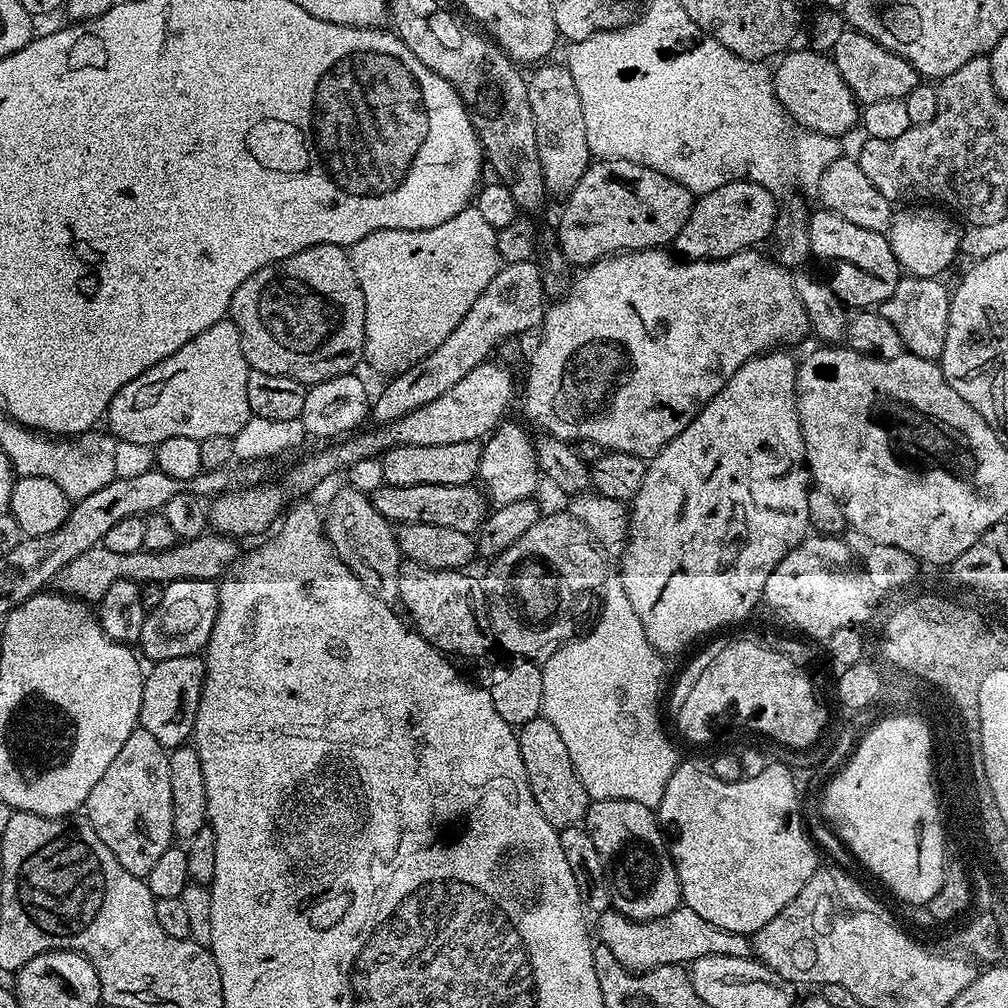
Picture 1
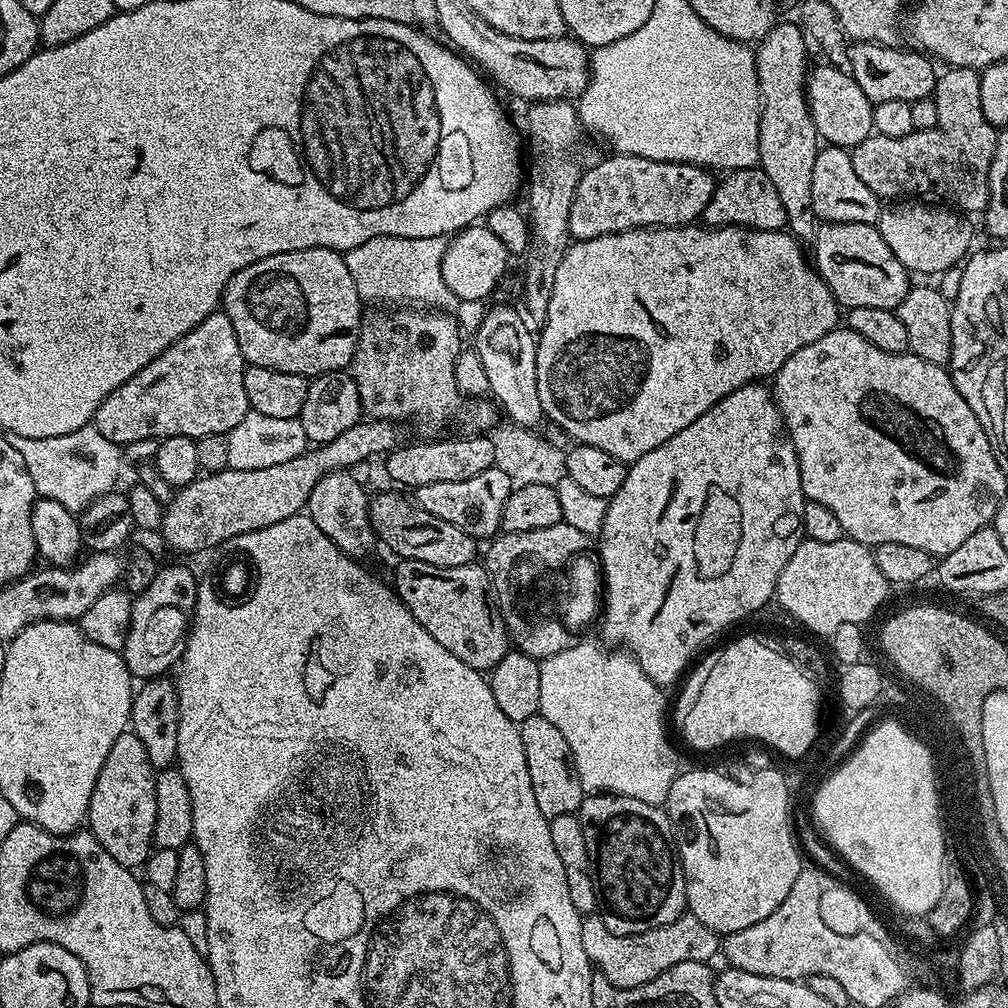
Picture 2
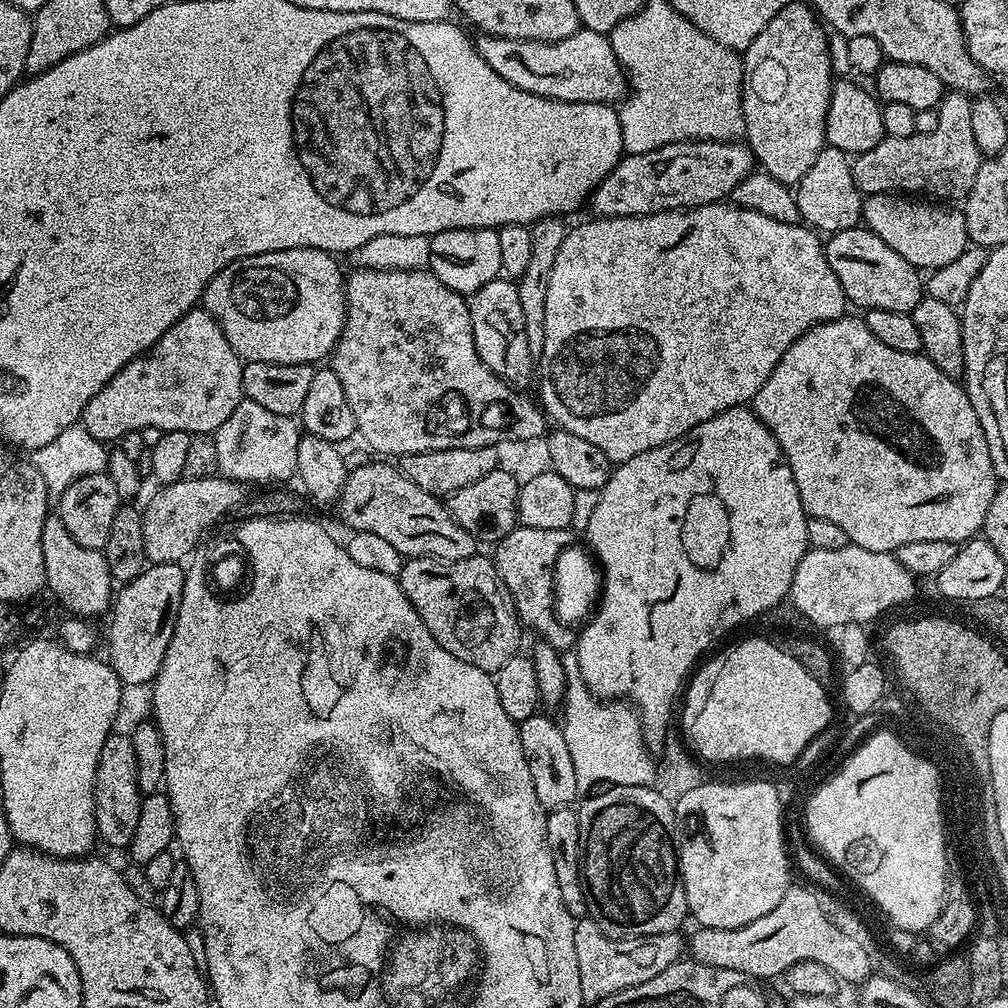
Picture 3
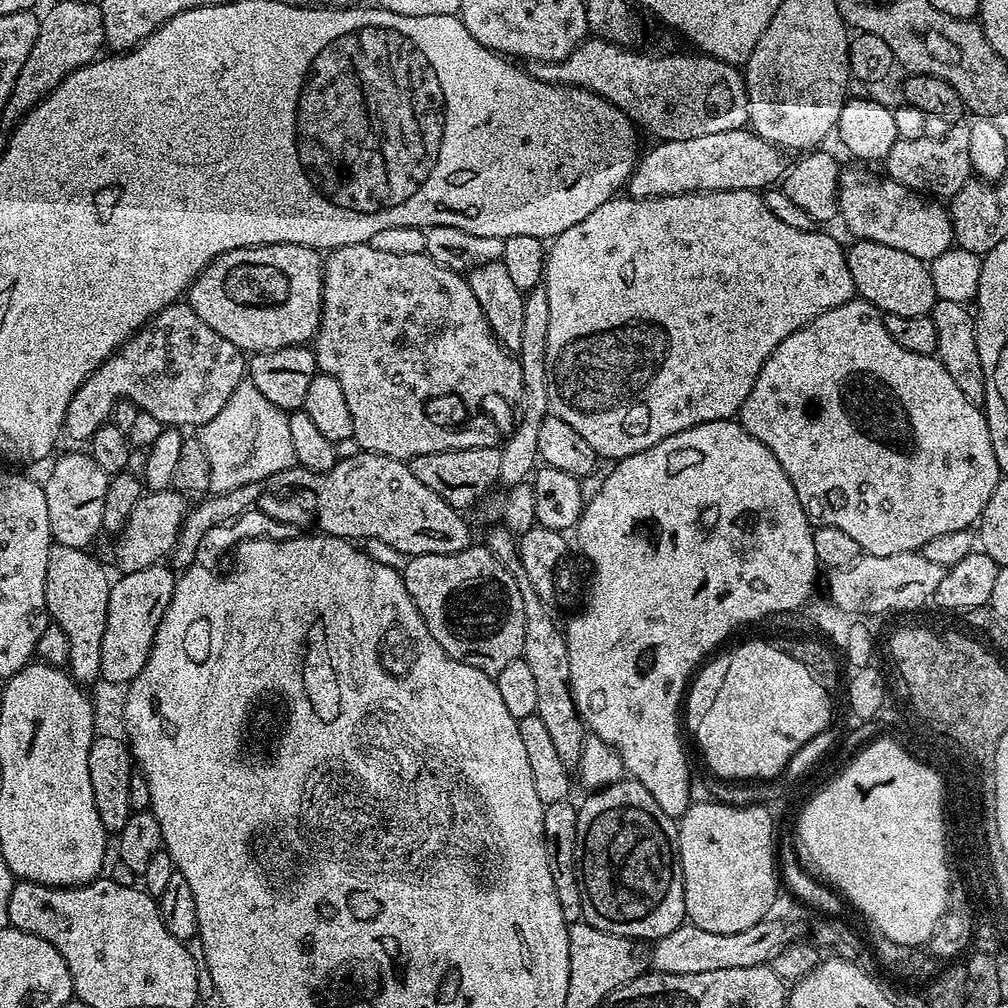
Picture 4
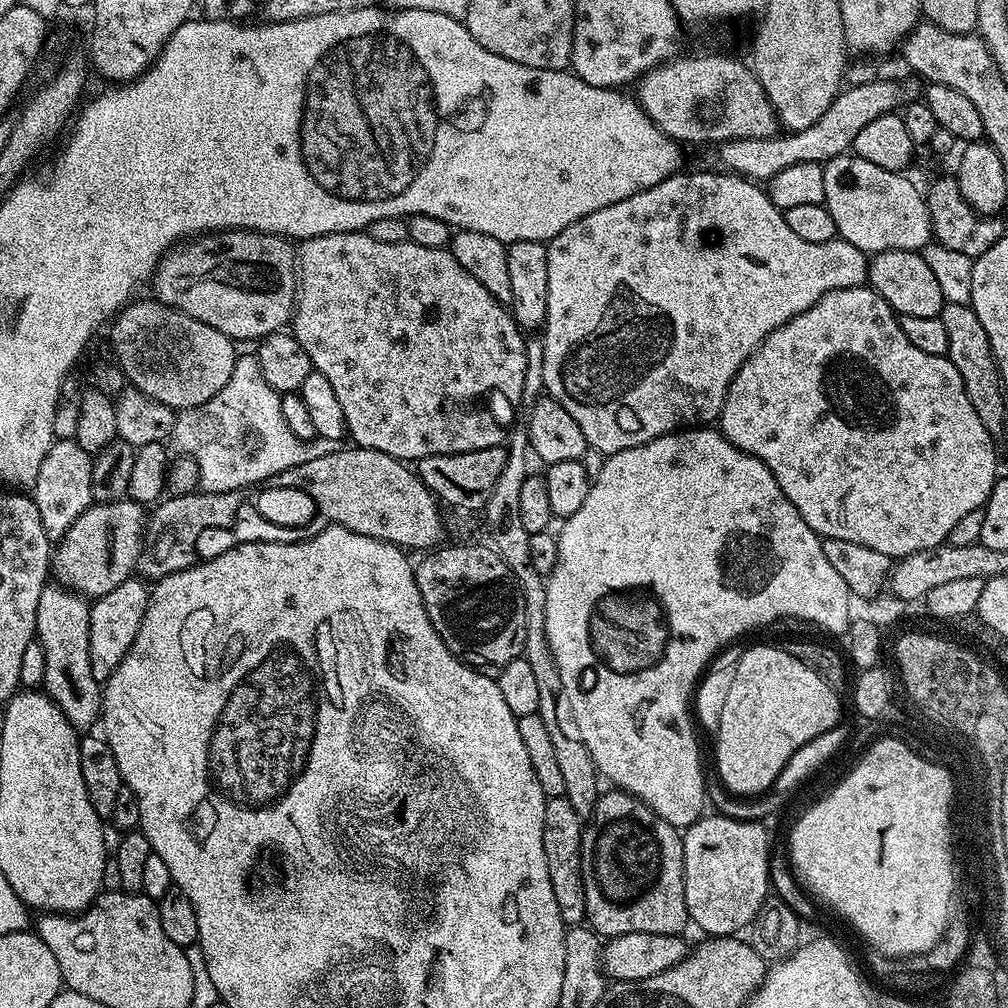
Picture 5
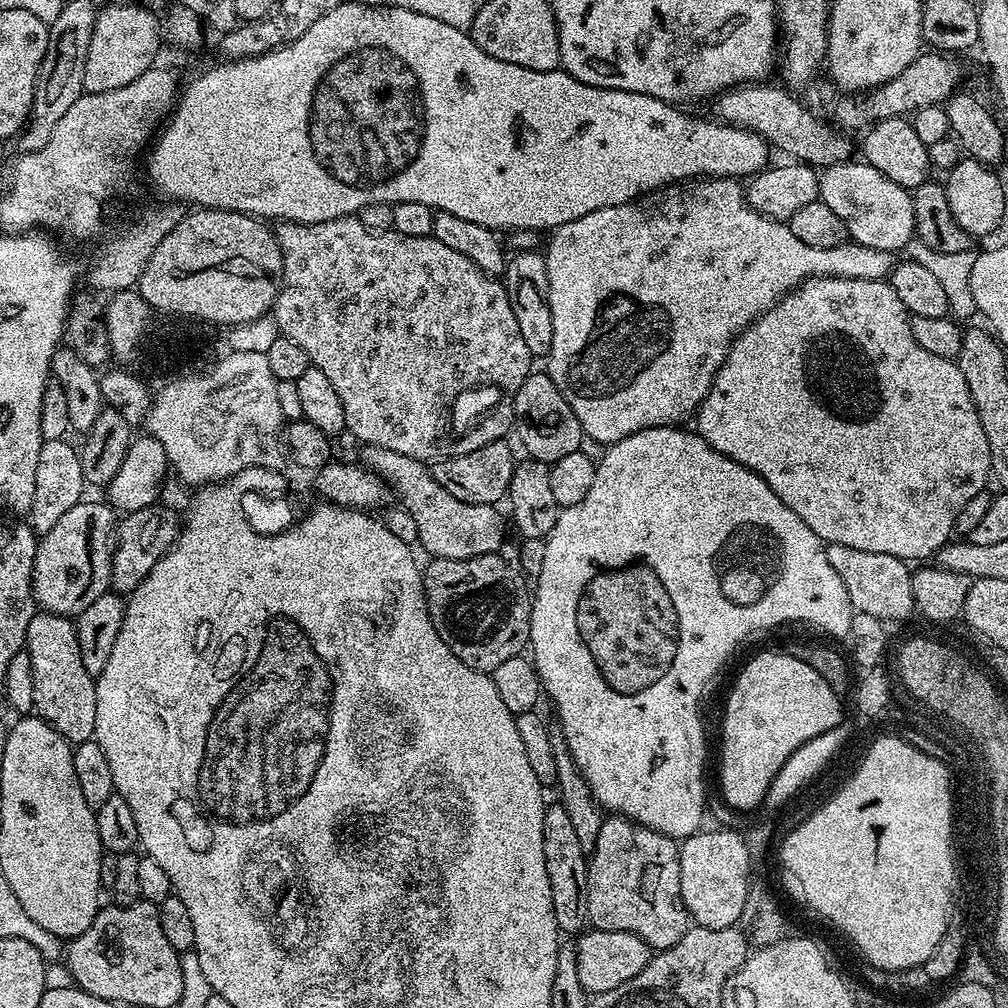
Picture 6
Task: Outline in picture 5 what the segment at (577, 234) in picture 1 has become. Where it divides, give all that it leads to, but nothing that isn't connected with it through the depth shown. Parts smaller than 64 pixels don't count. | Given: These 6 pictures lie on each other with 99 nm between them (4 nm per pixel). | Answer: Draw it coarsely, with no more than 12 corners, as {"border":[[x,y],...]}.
{"border":[[912,80],[845,87],[801,132],[725,140],[719,167],[767,182],[851,149],[874,118],[921,99]]}

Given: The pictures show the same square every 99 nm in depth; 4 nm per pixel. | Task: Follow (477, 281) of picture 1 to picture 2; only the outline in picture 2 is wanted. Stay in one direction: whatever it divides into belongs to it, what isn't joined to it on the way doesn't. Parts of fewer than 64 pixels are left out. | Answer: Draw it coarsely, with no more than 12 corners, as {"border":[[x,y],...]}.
{"border":[[379,236],[343,253],[361,301],[448,310],[448,240]]}

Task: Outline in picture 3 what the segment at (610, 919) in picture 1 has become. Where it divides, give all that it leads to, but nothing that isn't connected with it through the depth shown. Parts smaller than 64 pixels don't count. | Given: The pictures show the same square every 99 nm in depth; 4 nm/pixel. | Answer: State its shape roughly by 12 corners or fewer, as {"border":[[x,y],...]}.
{"border":[[574,926],[585,1005],[642,986],[685,955],[679,931],[608,936]]}

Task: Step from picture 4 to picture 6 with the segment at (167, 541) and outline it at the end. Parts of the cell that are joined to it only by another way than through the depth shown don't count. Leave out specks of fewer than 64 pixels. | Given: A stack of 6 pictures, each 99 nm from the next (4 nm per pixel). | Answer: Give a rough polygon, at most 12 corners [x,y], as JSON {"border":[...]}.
{"border":[[70,506],[39,537],[32,597],[75,618],[112,588],[118,516]]}

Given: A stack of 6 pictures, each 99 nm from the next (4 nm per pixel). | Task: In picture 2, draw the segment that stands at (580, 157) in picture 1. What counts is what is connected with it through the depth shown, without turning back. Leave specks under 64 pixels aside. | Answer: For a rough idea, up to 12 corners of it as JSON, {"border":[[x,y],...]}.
{"border":[[529,103],[524,308],[543,325],[573,243],[580,113]]}

